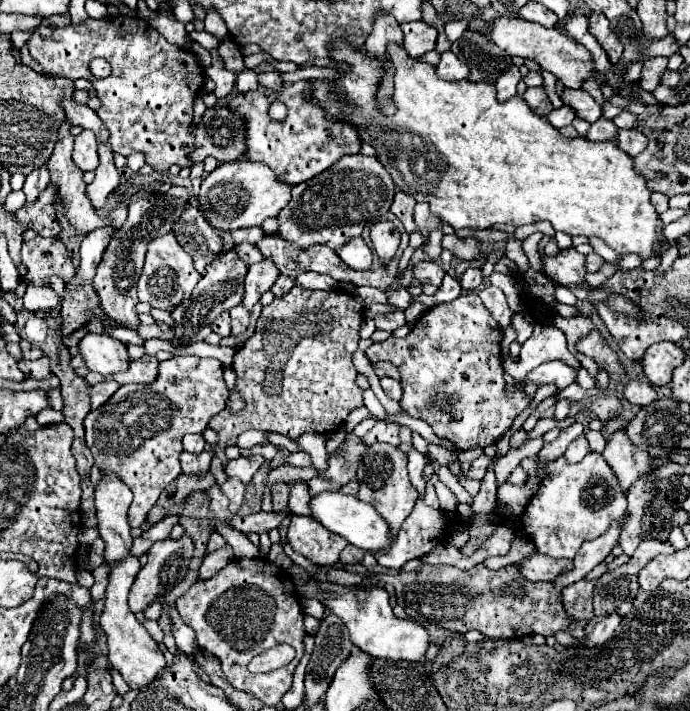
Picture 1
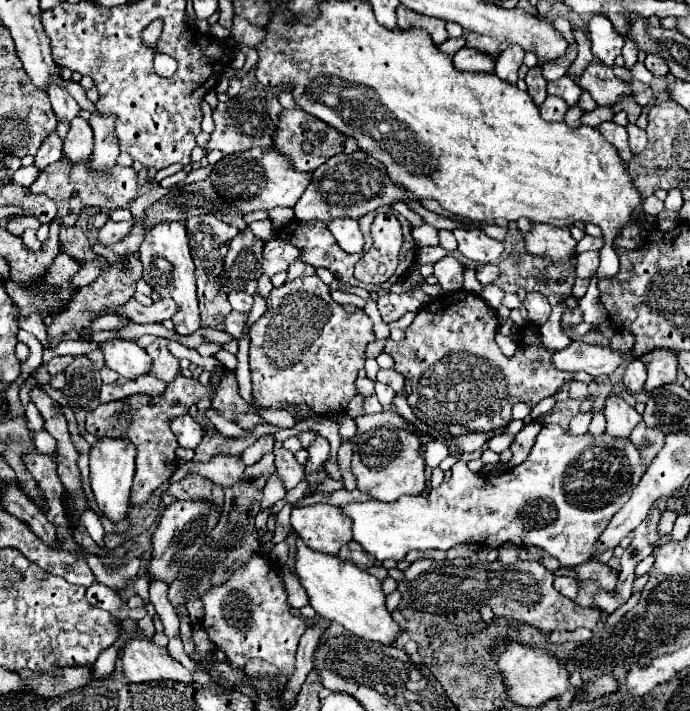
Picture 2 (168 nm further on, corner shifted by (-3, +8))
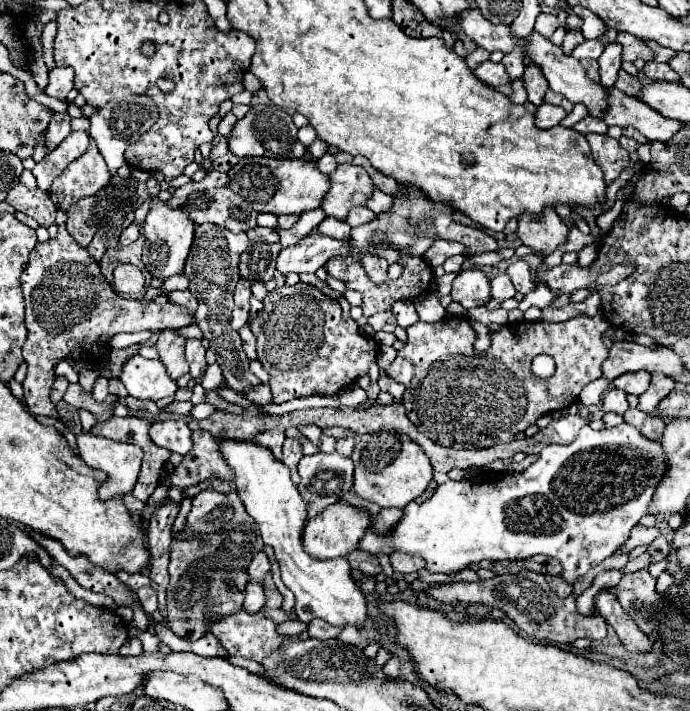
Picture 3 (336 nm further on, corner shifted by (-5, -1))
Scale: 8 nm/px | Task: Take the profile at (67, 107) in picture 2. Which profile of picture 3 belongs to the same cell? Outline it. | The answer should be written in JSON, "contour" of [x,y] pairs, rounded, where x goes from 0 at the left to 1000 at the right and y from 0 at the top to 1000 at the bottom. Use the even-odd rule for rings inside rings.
{"contour":[[[77,96],[71,101],[71,118],[65,124],[68,135],[97,143],[97,132],[106,127],[106,104],[100,96]]]}

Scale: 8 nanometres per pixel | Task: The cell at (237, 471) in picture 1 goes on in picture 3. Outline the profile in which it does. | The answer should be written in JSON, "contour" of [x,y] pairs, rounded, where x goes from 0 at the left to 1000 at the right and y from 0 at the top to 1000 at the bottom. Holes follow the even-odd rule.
{"contour":[[[384,605],[381,610],[370,613],[370,622],[390,630],[393,639],[404,647],[407,644],[407,630],[410,630],[410,622],[413,622],[413,608],[410,605]]]}

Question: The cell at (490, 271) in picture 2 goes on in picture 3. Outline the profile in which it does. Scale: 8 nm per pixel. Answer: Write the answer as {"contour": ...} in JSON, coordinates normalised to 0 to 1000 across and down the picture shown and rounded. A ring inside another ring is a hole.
{"contour":[[[723,385],[717,391],[712,391],[712,419],[717,419],[720,425],[726,422],[735,422],[735,419],[743,419],[746,416],[746,405],[743,405],[743,397],[735,385]]]}

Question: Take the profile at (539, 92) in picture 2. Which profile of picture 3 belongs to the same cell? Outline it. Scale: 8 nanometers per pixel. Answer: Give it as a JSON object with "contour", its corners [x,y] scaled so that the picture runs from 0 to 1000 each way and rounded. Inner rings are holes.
{"contour":[[[767,90],[761,96],[761,104],[758,104],[758,115],[761,115],[761,127],[764,127],[764,141],[772,146],[772,149],[784,149],[787,146],[787,135],[793,129],[793,113],[787,107],[787,101]]]}

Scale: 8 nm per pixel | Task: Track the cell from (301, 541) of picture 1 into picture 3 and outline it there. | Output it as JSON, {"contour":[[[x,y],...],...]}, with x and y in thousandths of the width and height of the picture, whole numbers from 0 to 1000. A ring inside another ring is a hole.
{"contour":[[[488,706],[474,712],[474,717],[462,720],[457,729],[448,729],[439,740],[439,771],[459,788],[480,788],[491,782],[503,782],[506,776],[517,774],[520,759],[526,757],[535,740],[535,720],[514,714],[503,706]]]}

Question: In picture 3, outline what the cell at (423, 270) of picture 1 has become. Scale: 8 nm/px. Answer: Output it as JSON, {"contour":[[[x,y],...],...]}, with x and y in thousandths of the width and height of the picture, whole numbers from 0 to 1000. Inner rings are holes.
{"contour":[[[668,380],[662,383],[657,402],[654,402],[657,425],[668,428],[674,436],[688,430],[700,430],[712,422],[709,414],[709,391],[697,380]]]}

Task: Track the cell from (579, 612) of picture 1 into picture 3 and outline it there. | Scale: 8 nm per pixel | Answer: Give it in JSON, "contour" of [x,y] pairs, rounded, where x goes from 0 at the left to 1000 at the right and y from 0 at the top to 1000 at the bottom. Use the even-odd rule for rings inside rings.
{"contour":[[[793,810],[793,819],[799,824],[799,830],[810,838],[810,841],[822,841],[830,833],[830,824],[822,821],[813,810]]]}

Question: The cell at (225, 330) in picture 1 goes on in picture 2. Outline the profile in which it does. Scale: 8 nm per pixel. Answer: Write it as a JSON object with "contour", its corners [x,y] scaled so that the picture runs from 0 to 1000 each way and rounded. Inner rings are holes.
{"contour":[[[335,437],[329,451],[326,451],[326,466],[338,474],[338,477],[349,477],[355,471],[355,454],[358,454],[358,446],[355,440],[343,440],[343,437]]]}

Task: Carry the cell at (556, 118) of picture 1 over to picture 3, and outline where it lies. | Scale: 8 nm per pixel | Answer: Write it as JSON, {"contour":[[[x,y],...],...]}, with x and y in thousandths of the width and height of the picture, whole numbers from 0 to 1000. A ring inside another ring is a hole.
{"contour":[[[787,143],[787,149],[781,149],[778,158],[775,158],[775,177],[778,180],[801,180],[819,163],[822,163],[822,158],[813,149],[801,149],[801,146]]]}

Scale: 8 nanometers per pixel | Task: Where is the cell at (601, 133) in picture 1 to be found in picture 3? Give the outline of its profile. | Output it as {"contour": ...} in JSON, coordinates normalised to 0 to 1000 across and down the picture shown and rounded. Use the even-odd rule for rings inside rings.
{"contour":[[[851,163],[851,166],[845,166],[842,172],[836,172],[833,177],[830,177],[836,186],[842,186],[842,188],[857,188],[857,186],[865,186],[865,188],[877,188],[880,186],[880,174],[871,169],[871,166],[862,166],[862,163]]]}

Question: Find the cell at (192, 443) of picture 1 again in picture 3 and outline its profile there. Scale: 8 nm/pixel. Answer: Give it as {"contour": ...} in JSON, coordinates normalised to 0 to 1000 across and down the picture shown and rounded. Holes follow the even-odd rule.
{"contour":[[[230,591],[219,602],[219,619],[228,627],[268,641],[280,630],[277,602],[268,591]]]}

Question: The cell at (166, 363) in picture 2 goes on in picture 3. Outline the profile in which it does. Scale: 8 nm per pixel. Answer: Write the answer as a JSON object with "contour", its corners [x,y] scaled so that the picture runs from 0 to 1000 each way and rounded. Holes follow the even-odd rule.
{"contour":[[[236,464],[225,484],[225,489],[230,495],[230,506],[236,509],[236,515],[242,518],[242,526],[251,534],[257,534],[259,529],[274,523],[274,515],[271,515],[268,498],[265,498],[265,481],[268,481],[268,475],[257,473],[251,464]]]}

